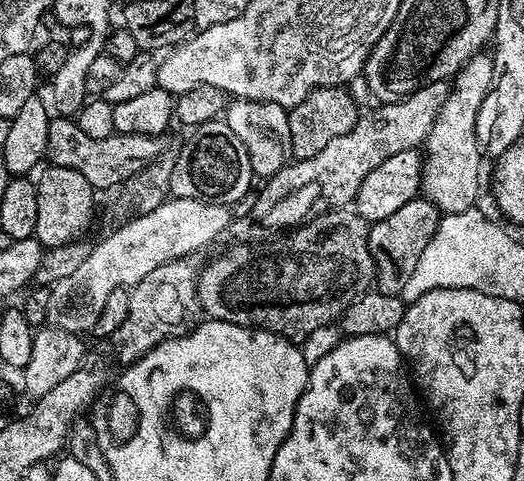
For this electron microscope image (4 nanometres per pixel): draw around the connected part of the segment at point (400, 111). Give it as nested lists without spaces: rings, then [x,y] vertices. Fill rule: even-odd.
[[[434,81],[398,101],[380,104],[380,109],[372,113],[364,112],[351,131],[337,135],[323,151],[318,151],[312,158],[292,160],[281,171],[266,178],[262,182],[263,189],[258,190],[259,198],[253,206],[253,213],[247,218],[232,220],[230,236],[235,236],[232,238],[236,242],[247,243],[260,236],[259,229],[263,235],[275,235],[280,231],[290,231],[328,209],[350,206],[361,183],[365,183],[365,175],[369,175],[373,167],[381,167],[385,159],[401,151],[419,149],[426,142],[448,92],[447,81]]]

